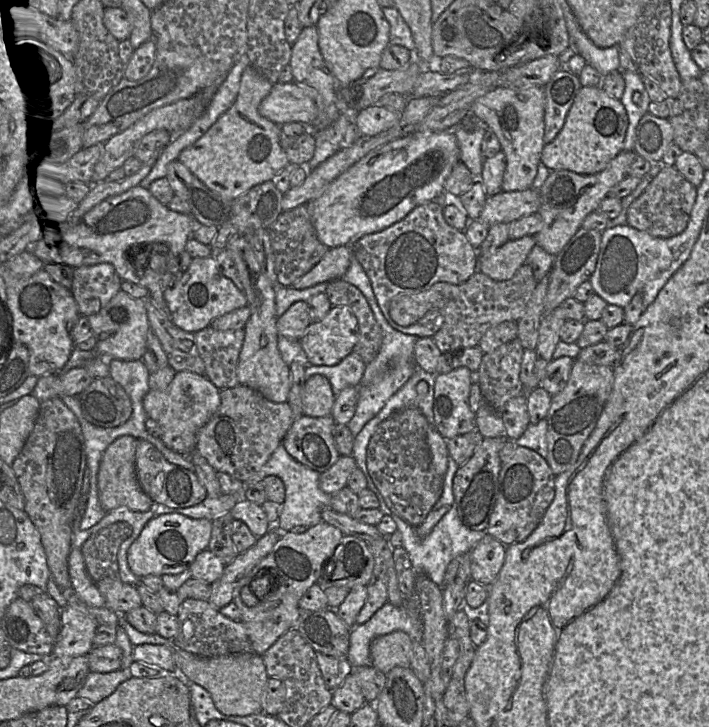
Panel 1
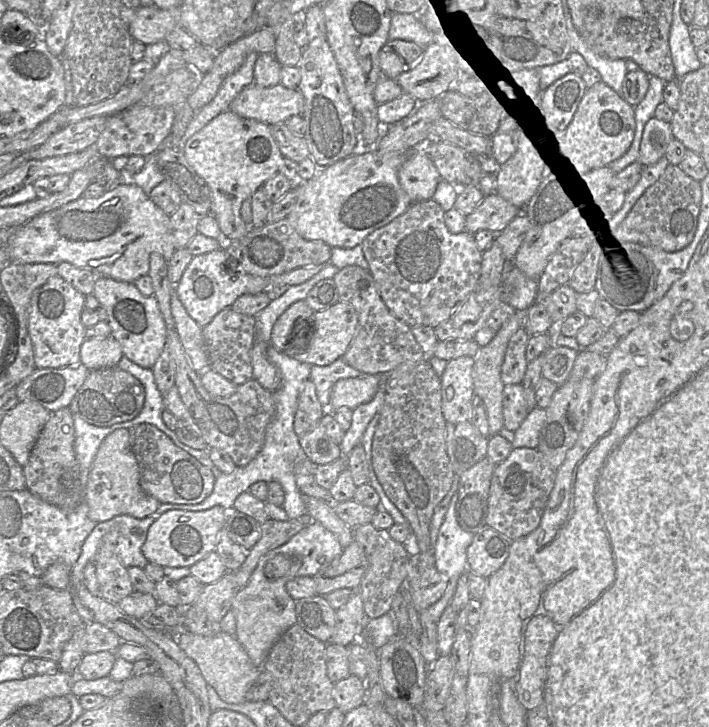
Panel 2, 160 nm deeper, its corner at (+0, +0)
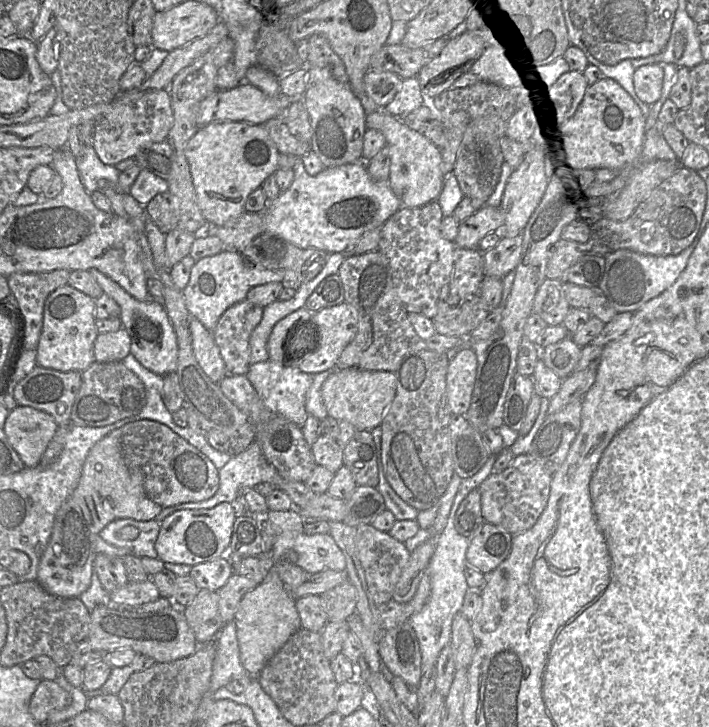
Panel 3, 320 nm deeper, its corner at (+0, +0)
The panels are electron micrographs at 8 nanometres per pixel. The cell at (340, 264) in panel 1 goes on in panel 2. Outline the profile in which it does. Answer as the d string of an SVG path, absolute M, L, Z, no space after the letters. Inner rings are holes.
M223 248L199 256L193 256L181 280L175 286L176 295L187 313L202 328L207 326L219 312L230 308L242 295L255 295L267 292L270 288L279 285L300 285L326 266L326 264L305 266L280 275L258 277L229 270L226 267L227 259L228 253Z

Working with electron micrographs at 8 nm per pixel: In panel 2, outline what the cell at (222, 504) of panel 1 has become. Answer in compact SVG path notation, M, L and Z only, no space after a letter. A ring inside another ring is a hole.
M271 345L268 347L268 359L279 369L282 383L279 389L273 393L276 413L266 429L263 447L256 457L245 466L236 466L232 473L218 473L212 493L199 504L161 503L158 509L153 513L154 520L157 520L162 514L170 510L203 511L214 506L221 506L229 512L230 510L233 510L233 505L237 497L241 493L248 491L252 484L258 481L275 481L282 486L284 491L284 503L282 507L287 513L288 520L297 519L305 526L314 522L313 518L307 514L302 493L296 484L295 465L308 458L299 444L299 437L295 433L293 427L299 395L303 389L304 382L310 378L310 369L313 365L298 361L291 356L290 351L296 352L295 348L287 347L285 353L277 351Z

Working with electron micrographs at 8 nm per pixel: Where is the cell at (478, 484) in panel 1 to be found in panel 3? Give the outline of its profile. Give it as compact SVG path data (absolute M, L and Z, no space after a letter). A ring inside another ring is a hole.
M475 488L464 498L456 511L455 529L460 535L471 539L484 522L480 490Z

